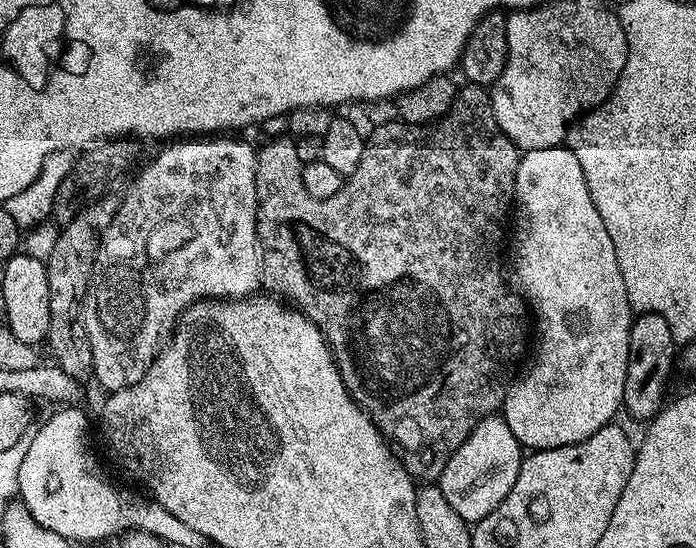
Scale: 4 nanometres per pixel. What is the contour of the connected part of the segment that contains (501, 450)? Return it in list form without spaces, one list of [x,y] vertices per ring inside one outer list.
[[[488,420],[487,426],[469,434],[438,473],[438,483],[446,502],[458,510],[465,522],[486,518],[510,494],[510,486],[520,473],[522,445],[509,431],[507,421]]]

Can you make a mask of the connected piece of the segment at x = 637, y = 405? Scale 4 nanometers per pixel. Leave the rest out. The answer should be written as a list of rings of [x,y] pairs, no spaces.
[[[645,312],[633,319],[622,405],[625,413],[628,411],[636,420],[651,422],[661,412],[666,403],[664,391],[672,376],[672,359],[675,356],[677,359],[678,345],[670,334],[670,326],[666,326],[666,318],[653,312]]]

